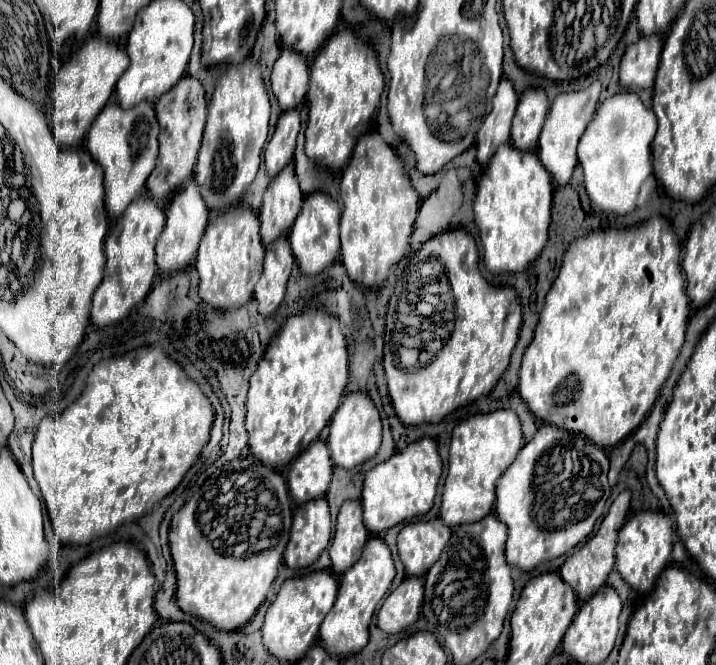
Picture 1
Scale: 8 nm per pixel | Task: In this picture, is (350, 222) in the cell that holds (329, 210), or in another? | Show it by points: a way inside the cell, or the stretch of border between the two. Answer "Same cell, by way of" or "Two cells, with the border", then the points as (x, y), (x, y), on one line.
Two cells, with the border (339, 200), (342, 203), (343, 209), (339, 221), (339, 237), (341, 242), (339, 261)

